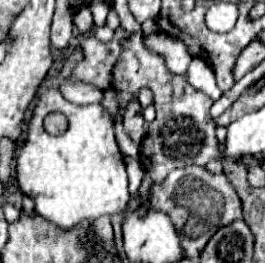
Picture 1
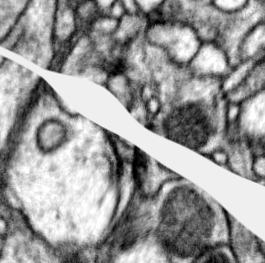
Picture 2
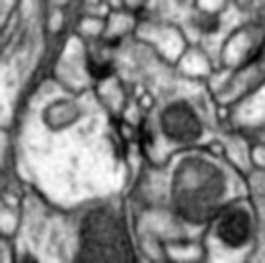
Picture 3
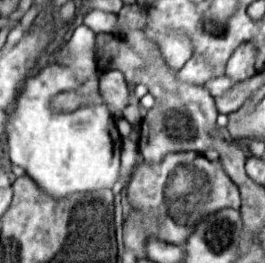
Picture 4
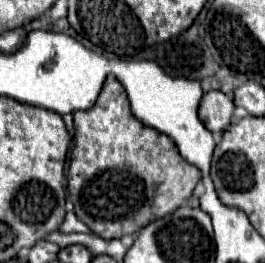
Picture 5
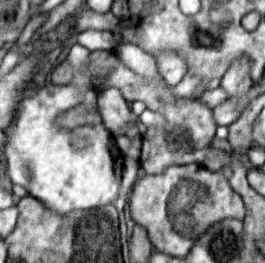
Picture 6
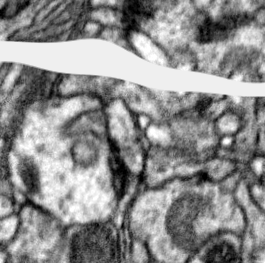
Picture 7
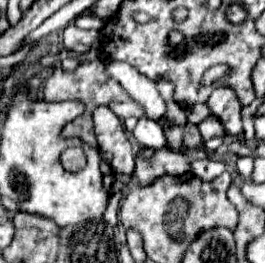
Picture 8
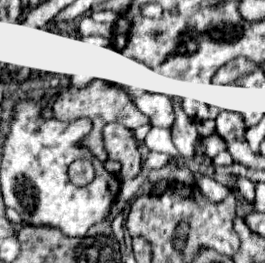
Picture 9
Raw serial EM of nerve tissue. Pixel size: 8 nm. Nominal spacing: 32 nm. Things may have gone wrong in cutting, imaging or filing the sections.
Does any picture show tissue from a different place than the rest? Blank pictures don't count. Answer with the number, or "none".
5

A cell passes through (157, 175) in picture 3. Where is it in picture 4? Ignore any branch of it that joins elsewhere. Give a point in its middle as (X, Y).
(179, 192)

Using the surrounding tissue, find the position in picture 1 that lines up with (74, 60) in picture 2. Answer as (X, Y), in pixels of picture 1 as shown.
(69, 69)

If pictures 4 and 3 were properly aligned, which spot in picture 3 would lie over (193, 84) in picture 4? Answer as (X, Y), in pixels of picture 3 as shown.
(189, 80)

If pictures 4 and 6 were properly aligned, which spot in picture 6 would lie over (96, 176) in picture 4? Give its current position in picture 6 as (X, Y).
(99, 194)

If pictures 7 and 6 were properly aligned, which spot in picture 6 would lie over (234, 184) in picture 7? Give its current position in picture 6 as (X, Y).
(231, 173)

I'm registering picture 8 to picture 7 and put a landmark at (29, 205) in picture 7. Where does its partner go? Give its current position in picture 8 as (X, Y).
(22, 214)

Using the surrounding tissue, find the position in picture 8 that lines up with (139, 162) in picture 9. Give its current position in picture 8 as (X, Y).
(129, 155)

